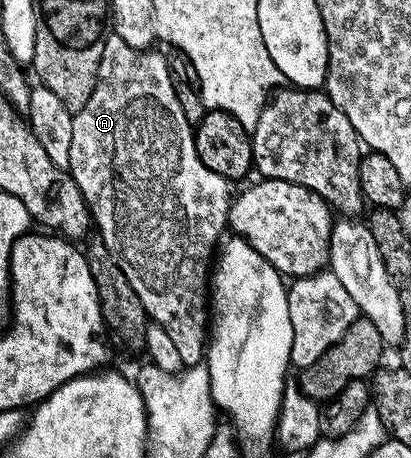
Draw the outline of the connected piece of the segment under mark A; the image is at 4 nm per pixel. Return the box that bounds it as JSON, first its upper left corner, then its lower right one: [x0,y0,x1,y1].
[67,33,230,367]

